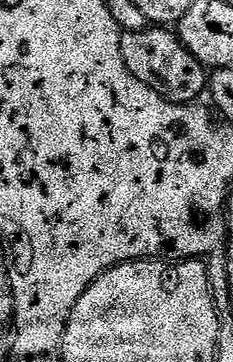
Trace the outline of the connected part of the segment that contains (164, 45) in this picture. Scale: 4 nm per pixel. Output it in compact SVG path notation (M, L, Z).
M149 27L142 31L124 33L120 39L122 59L134 75L146 87L150 87L158 95L172 101L175 105L196 103L205 96L208 88L209 70L190 53L182 43L179 32L168 27Z

